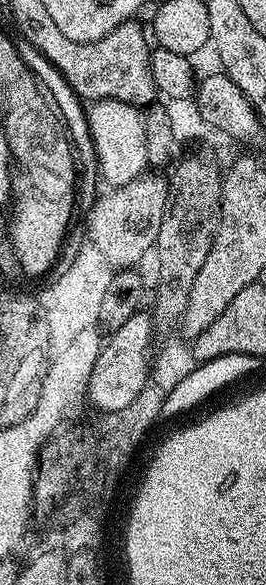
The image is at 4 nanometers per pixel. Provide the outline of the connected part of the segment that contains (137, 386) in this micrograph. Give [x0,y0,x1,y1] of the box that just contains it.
[87,311,155,413]

